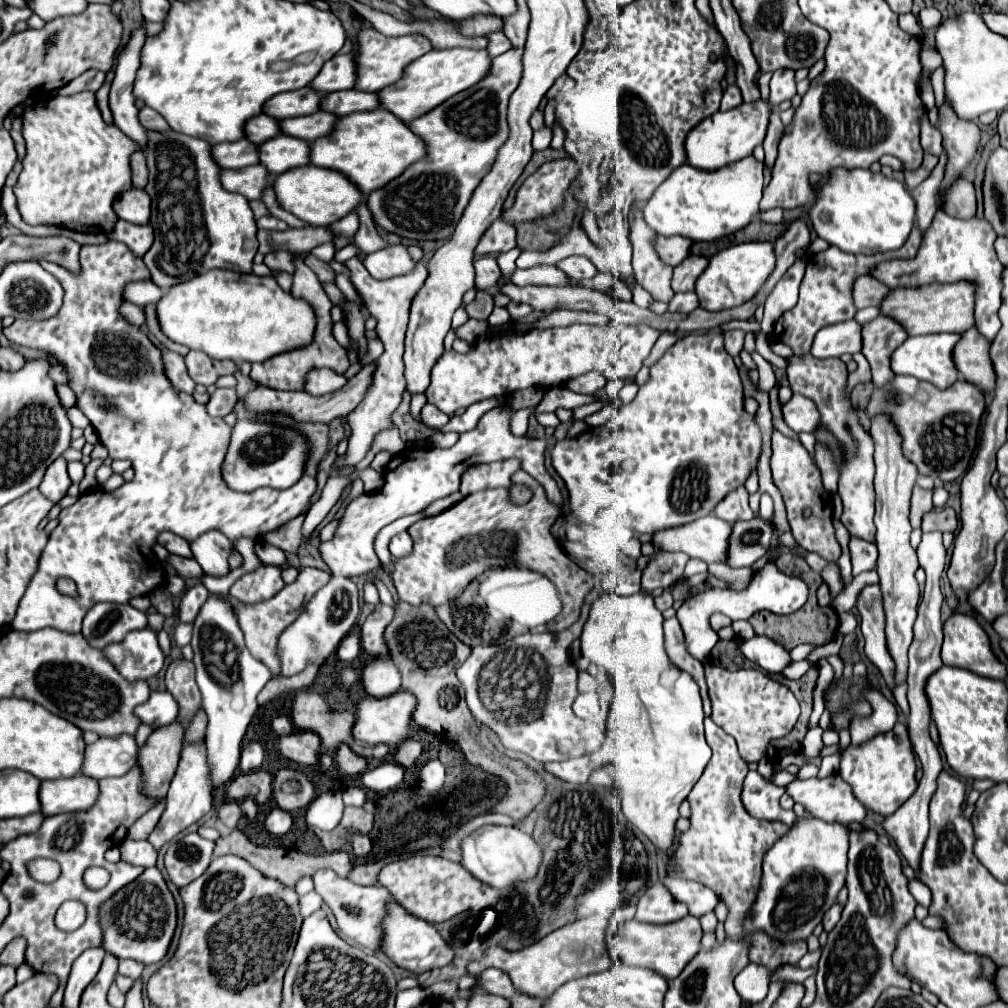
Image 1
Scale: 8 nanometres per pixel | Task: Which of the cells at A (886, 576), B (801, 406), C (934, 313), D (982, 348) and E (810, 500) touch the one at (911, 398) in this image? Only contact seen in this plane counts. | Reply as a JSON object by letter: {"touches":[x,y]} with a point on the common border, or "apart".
{"A":{"touches":[901,440]},"B":"apart","C":"apart","D":{"touches":[971,383]},"E":"apart"}

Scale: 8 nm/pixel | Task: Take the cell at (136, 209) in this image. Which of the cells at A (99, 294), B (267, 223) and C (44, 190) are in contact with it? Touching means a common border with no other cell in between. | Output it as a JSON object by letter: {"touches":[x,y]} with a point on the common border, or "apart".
{"A":"apart","B":"apart","C":{"touches":[115,199]}}

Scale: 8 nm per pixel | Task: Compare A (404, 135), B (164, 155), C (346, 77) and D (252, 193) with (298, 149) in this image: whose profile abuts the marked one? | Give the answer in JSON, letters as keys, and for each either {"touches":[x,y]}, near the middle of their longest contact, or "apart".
{"A":{"touches":[309,152]},"B":"apart","C":"apart","D":{"touches":[265,168]}}

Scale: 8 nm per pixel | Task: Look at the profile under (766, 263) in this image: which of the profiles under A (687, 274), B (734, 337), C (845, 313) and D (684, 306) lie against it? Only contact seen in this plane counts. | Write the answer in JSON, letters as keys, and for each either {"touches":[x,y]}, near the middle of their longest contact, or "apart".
{"A":{"touches":[700,273]},"B":"apart","C":"apart","D":{"touches":[697,297]}}

